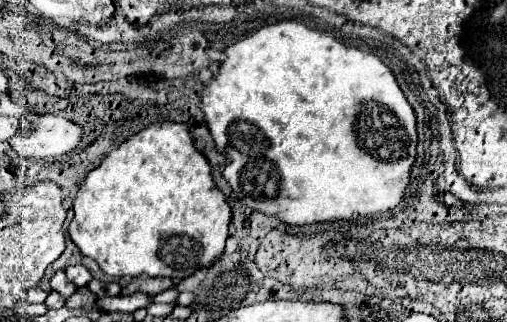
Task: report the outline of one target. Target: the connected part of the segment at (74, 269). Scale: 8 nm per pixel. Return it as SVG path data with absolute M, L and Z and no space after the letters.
M80 264L78 266L68 266L66 268L66 274L68 274L68 280L74 282L76 286L86 286L92 280L90 270L84 268L84 266L80 266Z

